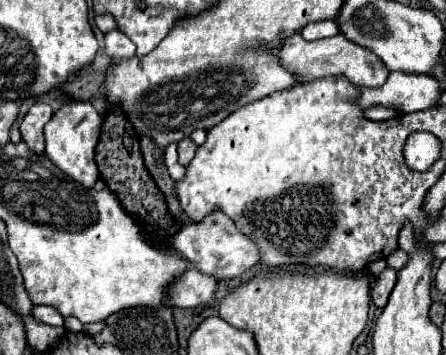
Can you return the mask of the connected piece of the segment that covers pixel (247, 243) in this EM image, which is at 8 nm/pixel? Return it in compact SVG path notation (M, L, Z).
M221 211L209 213L203 221L191 223L189 227L181 227L181 231L173 237L173 247L187 257L201 273L211 275L215 279L233 279L251 269L259 261L259 247L257 243L237 231L233 221L223 215Z

